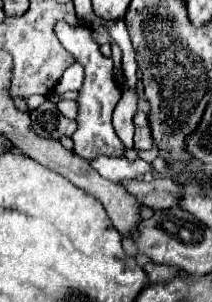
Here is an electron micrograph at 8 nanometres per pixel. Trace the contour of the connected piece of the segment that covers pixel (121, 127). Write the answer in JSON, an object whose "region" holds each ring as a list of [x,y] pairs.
{"region":[[[122,71],[122,99],[114,109],[114,131],[120,137],[120,141],[126,143],[126,147],[132,145],[132,135],[134,135],[132,117],[136,113],[136,101],[138,95],[130,89],[130,85],[126,83],[126,75]]]}

